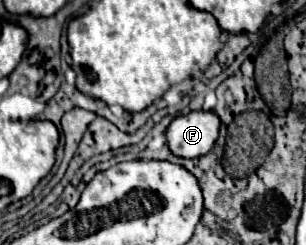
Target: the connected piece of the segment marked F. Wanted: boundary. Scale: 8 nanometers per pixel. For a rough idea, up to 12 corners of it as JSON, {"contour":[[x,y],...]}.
{"contour":[[188,112],[166,136],[176,156],[204,156],[216,142],[216,112]]}

